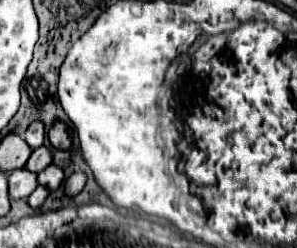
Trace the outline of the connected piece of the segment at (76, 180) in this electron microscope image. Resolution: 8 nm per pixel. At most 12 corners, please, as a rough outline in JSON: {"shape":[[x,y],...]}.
{"shape":[[71,174],[65,182],[65,194],[75,196],[83,190],[87,176]]}

